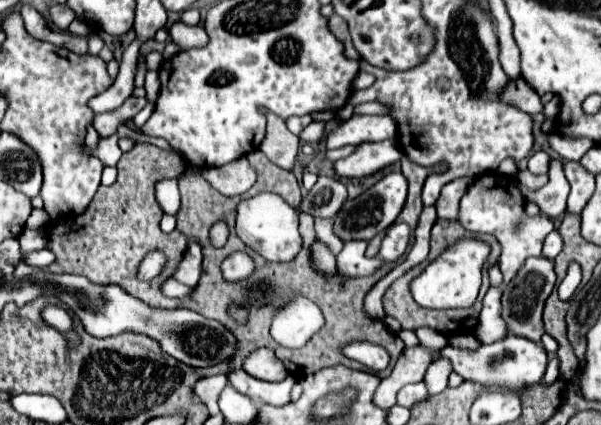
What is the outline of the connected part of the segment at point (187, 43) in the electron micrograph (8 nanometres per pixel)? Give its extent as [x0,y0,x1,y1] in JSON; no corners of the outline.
[170,21,208,51]

